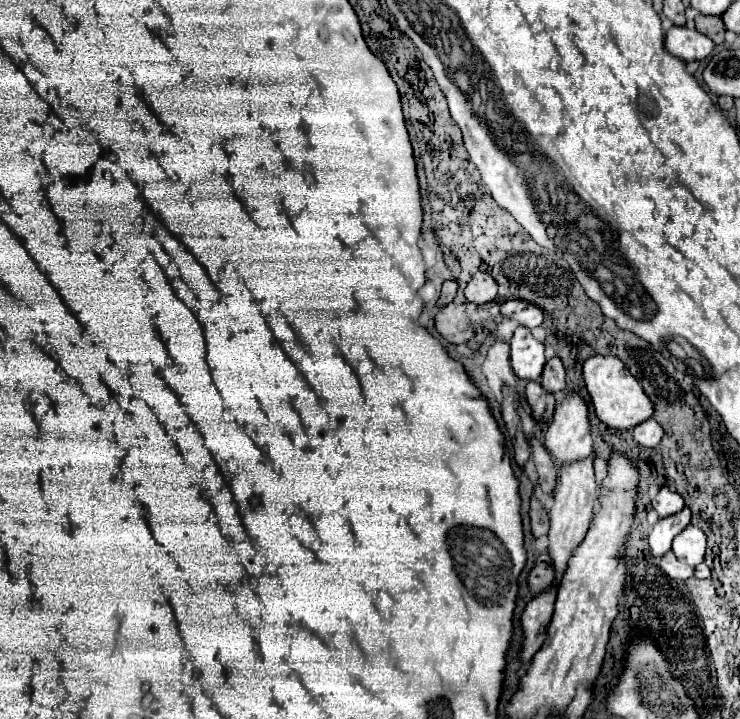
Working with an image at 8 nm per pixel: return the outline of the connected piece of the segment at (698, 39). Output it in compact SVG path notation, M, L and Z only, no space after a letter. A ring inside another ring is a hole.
M672 26L664 36L664 48L672 56L690 62L690 60L704 60L714 50L714 42L694 28L688 30L682 26Z

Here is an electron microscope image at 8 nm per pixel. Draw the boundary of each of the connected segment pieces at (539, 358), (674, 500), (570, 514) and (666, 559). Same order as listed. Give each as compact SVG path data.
M518 326L512 336L512 370L518 378L538 380L544 368L544 344L528 328Z
M666 486L660 488L660 492L656 494L656 498L652 500L652 508L658 512L660 518L666 518L666 516L672 516L676 512L680 512L684 508L684 500L680 494L676 492L670 492Z
M592 458L572 462L564 470L560 470L560 484L554 492L554 502L548 512L548 518L550 518L548 554L550 554L552 566L556 568L552 586L560 584L562 574L568 568L568 560L570 560L574 548L584 540L584 536L590 528L590 518L592 518L592 508L594 508L596 498L598 498L598 486L596 486L596 476L594 476L594 468L592 468Z
M668 552L662 556L662 562L660 562L660 568L674 580L688 580L692 574L694 574L694 568L684 564L684 562L678 562L674 552Z

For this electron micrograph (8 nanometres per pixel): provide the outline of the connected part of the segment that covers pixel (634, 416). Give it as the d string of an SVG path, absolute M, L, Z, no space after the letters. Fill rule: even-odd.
M590 356L582 364L582 378L586 384L586 390L590 394L590 402L594 406L594 412L602 424L614 430L626 430L626 428L636 428L632 430L632 438L638 446L644 448L654 448L660 438L662 438L662 428L656 424L652 416L652 404L648 396L644 396L644 390L640 390L640 382L626 370L626 366L616 360L614 356Z

